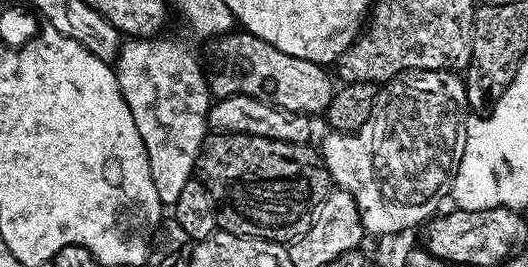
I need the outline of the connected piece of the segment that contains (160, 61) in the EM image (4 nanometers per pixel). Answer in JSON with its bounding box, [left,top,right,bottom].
[117,39,213,206]

